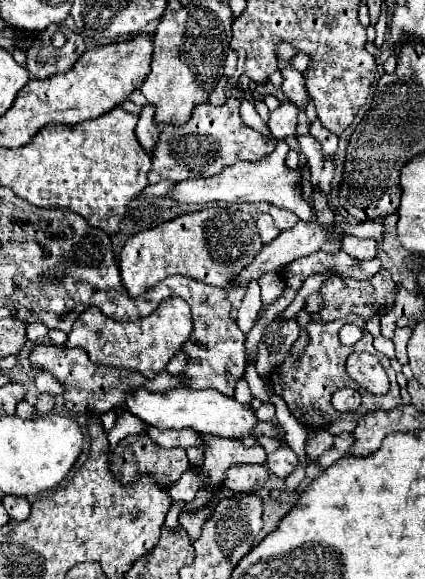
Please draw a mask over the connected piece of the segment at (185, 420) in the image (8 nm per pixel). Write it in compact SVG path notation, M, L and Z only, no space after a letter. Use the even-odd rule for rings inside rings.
M174 388L166 392L148 392L136 390L128 398L128 410L138 416L142 422L152 424L160 430L166 428L194 428L202 434L222 436L222 438L244 438L258 426L258 416L254 414L250 404L240 404L234 396L222 396L222 392L214 392L214 388L204 390L190 390L190 388Z

